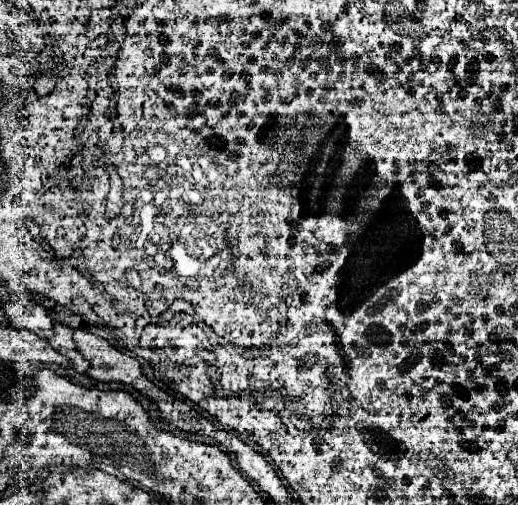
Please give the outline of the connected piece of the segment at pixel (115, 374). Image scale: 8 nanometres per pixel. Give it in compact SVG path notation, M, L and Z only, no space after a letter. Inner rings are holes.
M74 329L74 343L78 353L90 363L88 377L96 381L116 381L128 383L136 387L142 395L148 395L156 401L156 385L142 377L142 369L138 359L124 355L122 351L114 349L106 339L92 335L84 329ZM142 383L142 389L140 389Z

